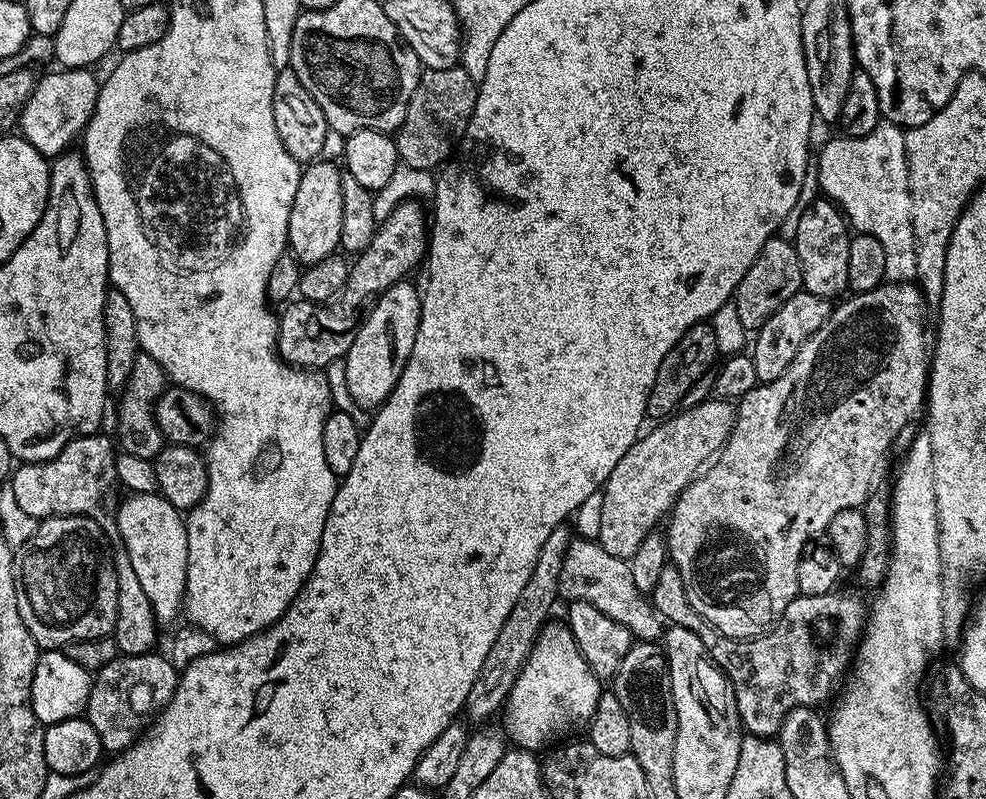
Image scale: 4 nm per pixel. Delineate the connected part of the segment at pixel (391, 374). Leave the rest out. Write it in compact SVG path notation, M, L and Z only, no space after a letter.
M412 282L390 286L376 297L376 303L367 309L362 323L356 329L356 337L343 361L344 385L350 390L350 398L357 409L375 410L388 401L394 390L410 350L414 350L414 338L418 338L421 289Z

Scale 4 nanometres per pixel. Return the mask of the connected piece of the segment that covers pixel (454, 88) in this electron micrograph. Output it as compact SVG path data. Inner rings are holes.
M457 66L446 70L430 68L421 71L420 81L410 98L410 106L406 110L406 118L402 122L402 126L397 128L394 133L401 165L409 164L412 167L409 169L412 170L439 169L457 151L460 139L464 137L466 126L474 114L477 91L477 81L472 80L470 74L466 74L466 70L462 67Z

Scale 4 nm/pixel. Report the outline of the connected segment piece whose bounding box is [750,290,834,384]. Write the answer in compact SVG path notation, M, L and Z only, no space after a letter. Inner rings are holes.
M803 290L796 292L794 298L786 298L786 302L782 302L782 306L778 306L778 310L774 310L774 314L770 314L767 322L755 333L756 341L751 341L750 355L757 381L769 384L774 382L774 378L781 376L790 362L794 362L798 350L802 350L804 343L827 322L833 307L833 301L829 297Z

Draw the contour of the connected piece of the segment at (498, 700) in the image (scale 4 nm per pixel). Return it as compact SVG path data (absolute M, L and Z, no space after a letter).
M561 526L550 533L550 538L542 545L542 554L538 554L538 562L534 562L534 570L526 587L518 593L518 602L514 602L514 610L510 610L506 622L502 622L502 630L498 630L498 638L494 638L494 646L490 646L490 654L486 654L486 662L482 662L482 670L478 670L478 678L474 686L470 686L468 701L464 704L464 712L473 720L473 725L480 726L491 721L492 716L503 709L508 700L510 690L545 624L549 623L552 607L560 596L560 578L562 562L566 558L566 550L572 543L573 533Z

